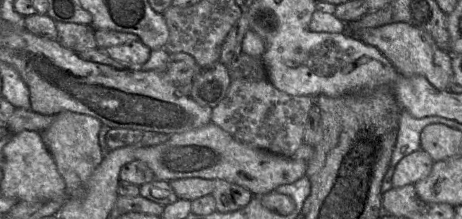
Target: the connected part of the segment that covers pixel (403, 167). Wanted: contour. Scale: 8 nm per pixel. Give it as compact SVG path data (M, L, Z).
M421 149L406 155L396 166L391 185L400 188L415 184L430 174L433 163L429 154Z

